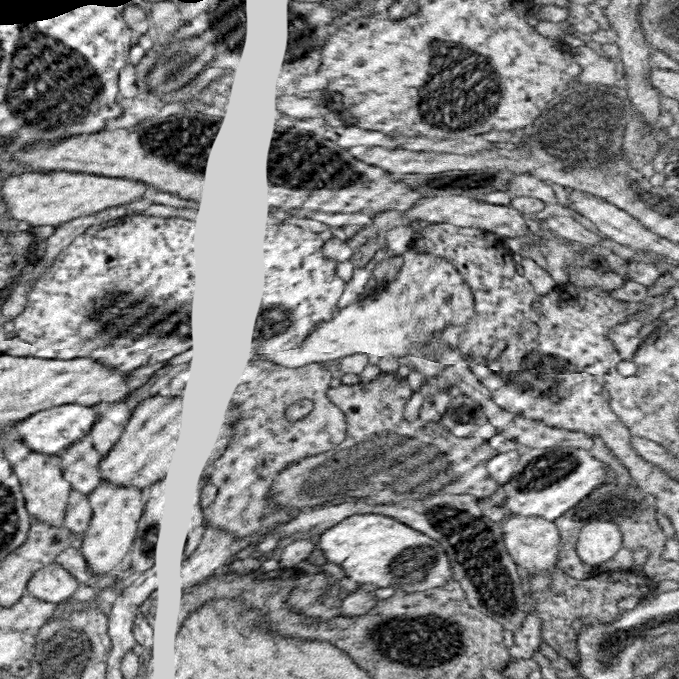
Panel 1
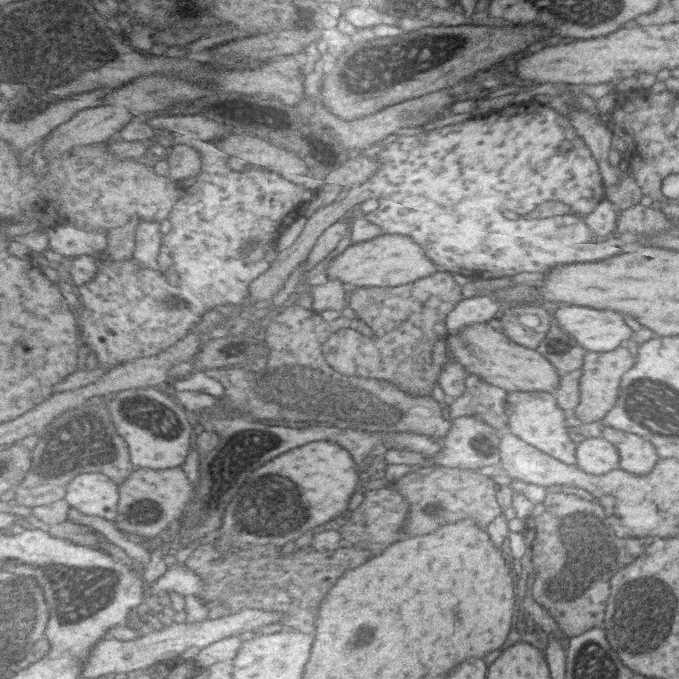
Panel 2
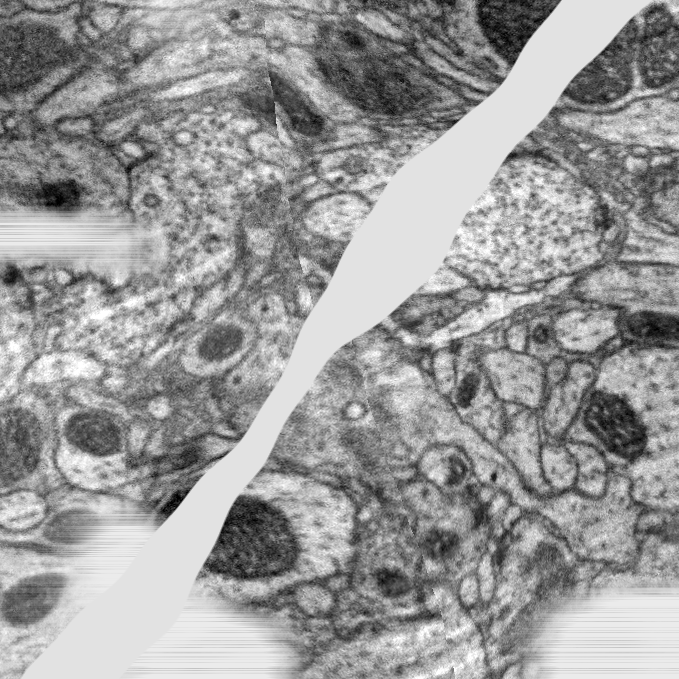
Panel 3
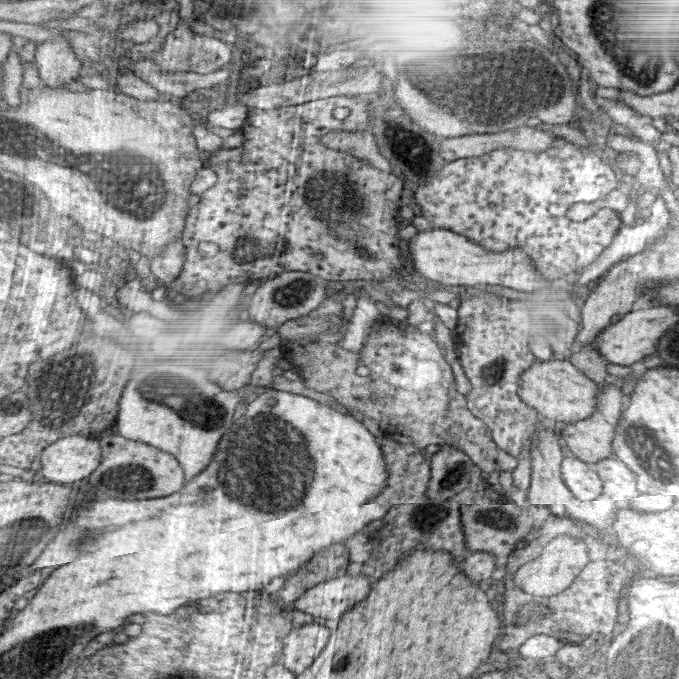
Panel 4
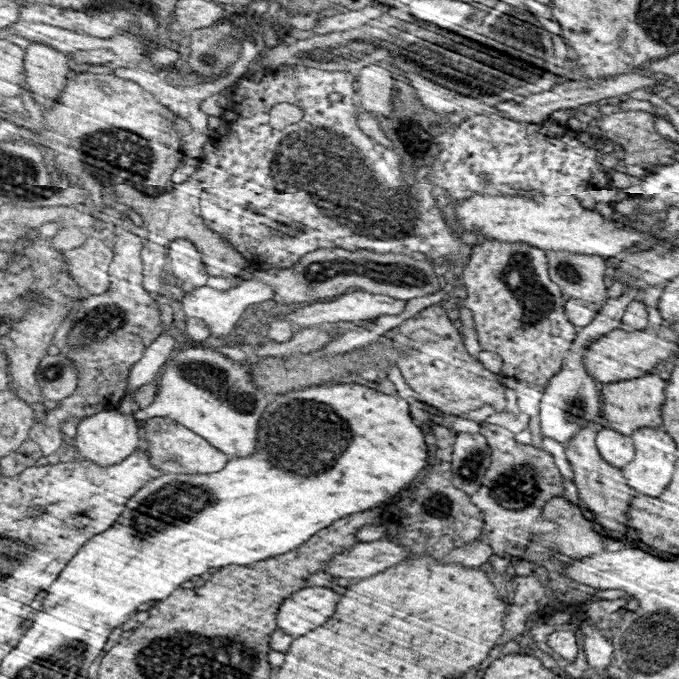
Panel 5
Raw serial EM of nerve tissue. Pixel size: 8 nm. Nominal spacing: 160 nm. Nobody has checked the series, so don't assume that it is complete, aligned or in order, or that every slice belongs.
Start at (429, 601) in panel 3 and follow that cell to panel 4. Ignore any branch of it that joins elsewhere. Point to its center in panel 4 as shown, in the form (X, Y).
(498, 521)

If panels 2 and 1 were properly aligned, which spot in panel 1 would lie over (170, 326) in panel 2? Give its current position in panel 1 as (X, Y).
(501, 384)

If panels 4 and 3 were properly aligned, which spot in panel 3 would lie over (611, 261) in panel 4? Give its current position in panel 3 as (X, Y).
(595, 260)

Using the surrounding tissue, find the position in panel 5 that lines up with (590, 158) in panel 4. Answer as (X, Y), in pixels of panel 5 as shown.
(579, 122)

